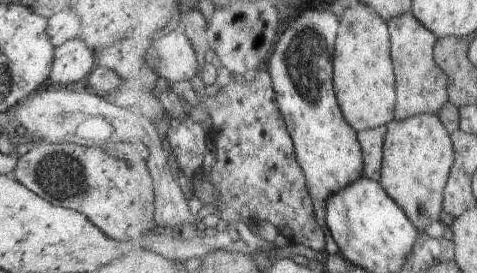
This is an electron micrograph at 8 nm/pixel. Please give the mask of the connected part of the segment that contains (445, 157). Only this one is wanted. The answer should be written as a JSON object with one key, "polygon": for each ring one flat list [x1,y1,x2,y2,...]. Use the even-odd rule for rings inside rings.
{"polygon":[[420,114,389,123,383,169,384,187,405,207,410,217,424,230,436,221,448,220,445,209,447,185,457,165,453,133,440,114]]}

